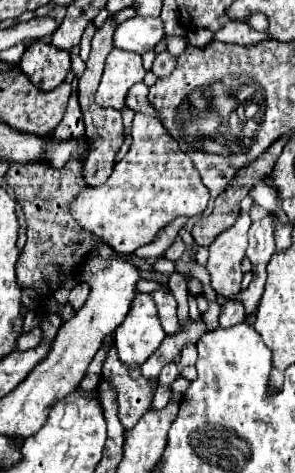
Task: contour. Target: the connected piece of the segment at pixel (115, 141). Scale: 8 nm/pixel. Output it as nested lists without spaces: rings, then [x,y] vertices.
[[[108,18],[102,24],[102,28],[94,34],[94,38],[92,38],[92,52],[90,52],[88,62],[86,62],[86,70],[84,70],[82,78],[78,80],[78,102],[80,102],[82,114],[84,114],[86,140],[88,140],[88,154],[86,154],[86,168],[84,168],[86,170],[84,176],[86,176],[88,186],[102,186],[108,180],[108,176],[112,174],[114,164],[116,164],[116,154],[120,152],[120,146],[124,144],[124,124],[122,124],[120,112],[118,110],[110,110],[110,108],[100,108],[94,102],[94,92],[96,92],[96,88],[100,84],[106,56],[114,48],[112,46],[114,30],[116,30],[116,24]]]

